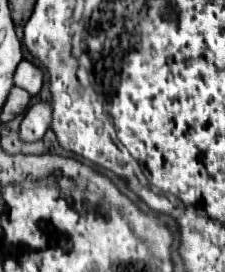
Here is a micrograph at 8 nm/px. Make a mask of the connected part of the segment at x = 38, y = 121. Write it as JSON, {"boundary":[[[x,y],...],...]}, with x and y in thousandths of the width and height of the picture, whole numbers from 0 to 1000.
{"boundary":[[[156,382],[111,412],[76,493],[102,522],[164,522],[191,507],[218,456],[227,456],[227,382]]]}

